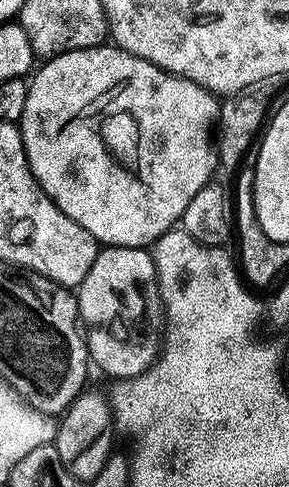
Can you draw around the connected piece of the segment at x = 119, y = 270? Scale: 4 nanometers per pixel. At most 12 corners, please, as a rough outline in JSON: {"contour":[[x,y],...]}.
{"contour":[[148,248],[97,251],[75,289],[91,363],[156,363],[166,305]]}

